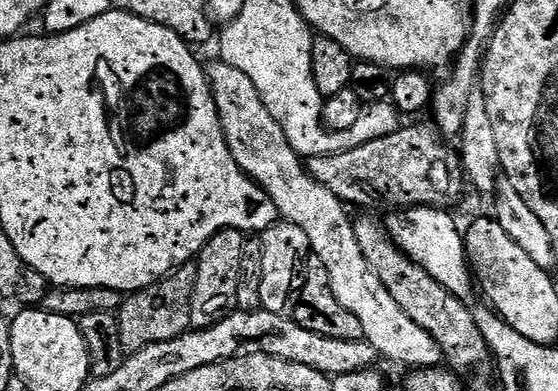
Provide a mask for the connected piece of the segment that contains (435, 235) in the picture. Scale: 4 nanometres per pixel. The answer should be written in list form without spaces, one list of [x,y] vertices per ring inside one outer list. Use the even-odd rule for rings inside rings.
[[[414,206],[411,210],[397,210],[385,222],[385,229],[395,247],[408,260],[422,268],[427,277],[432,278],[452,299],[466,299],[466,294],[473,290],[473,275],[469,269],[465,238],[455,227],[448,211],[433,206]]]

